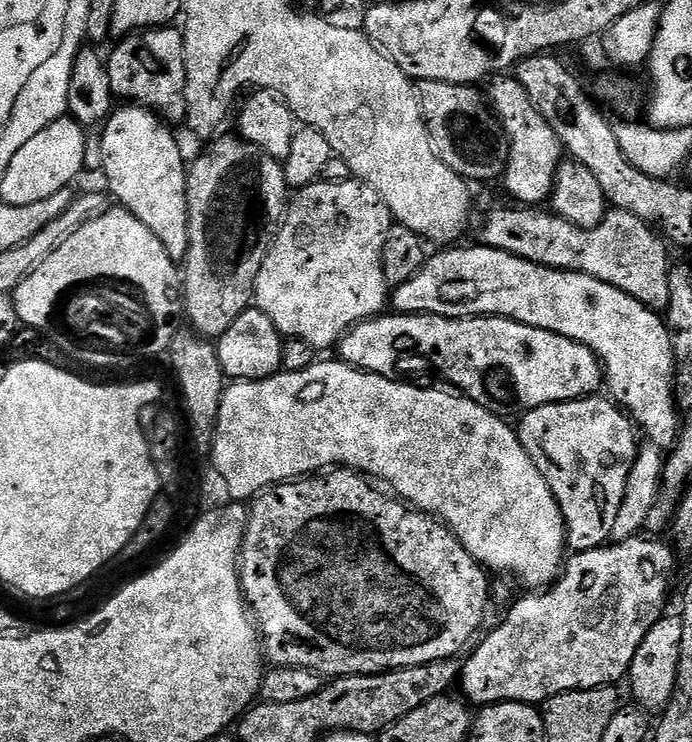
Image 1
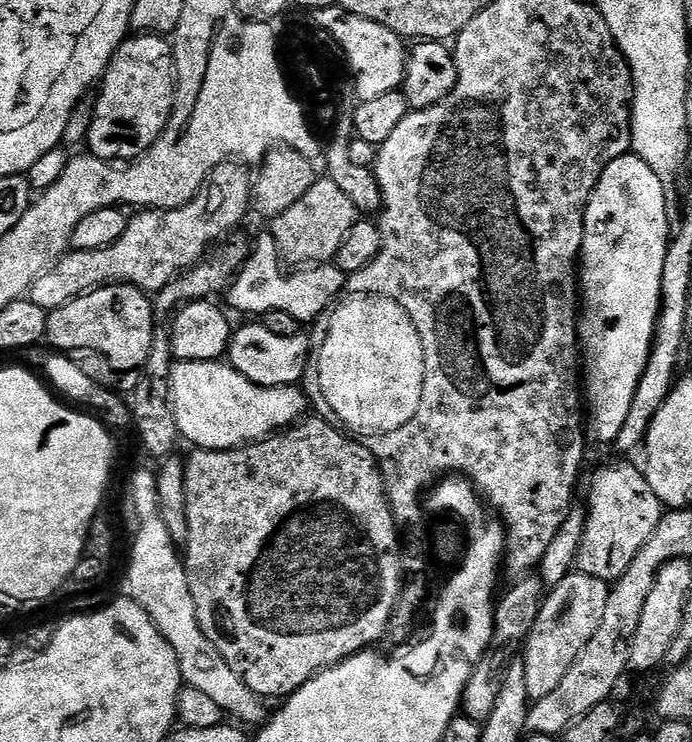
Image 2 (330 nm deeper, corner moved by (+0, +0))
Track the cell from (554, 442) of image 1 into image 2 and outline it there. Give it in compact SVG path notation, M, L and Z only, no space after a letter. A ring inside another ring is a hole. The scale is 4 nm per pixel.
M608 464L592 476L592 489L588 492L588 521L582 546L578 546L576 568L598 578L615 582L626 574L638 550L646 546L650 534L664 516L665 509L650 490L650 482L643 471L632 464Z

